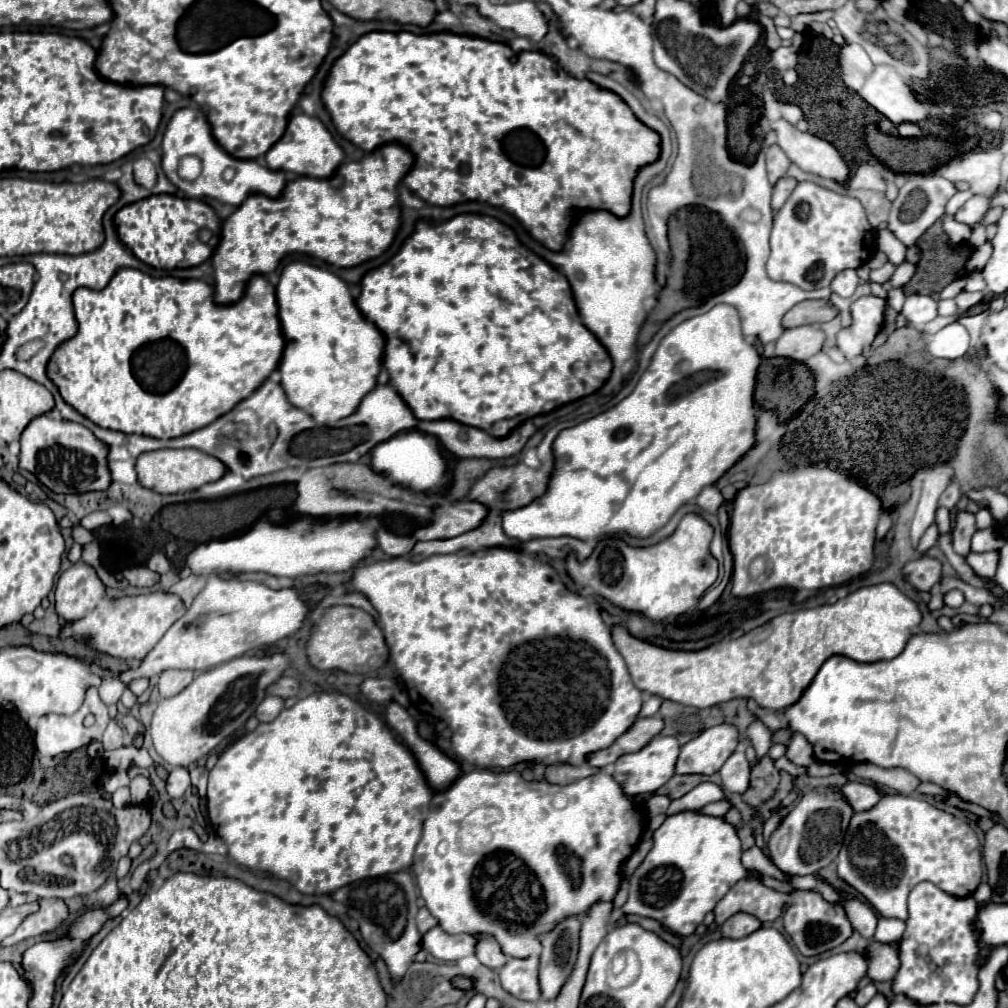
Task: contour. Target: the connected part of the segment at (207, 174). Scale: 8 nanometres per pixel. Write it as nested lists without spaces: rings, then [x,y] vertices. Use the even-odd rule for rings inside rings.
[[[182,108],[178,110],[172,120],[168,122],[164,140],[162,140],[162,170],[166,172],[168,180],[188,198],[214,198],[230,206],[240,206],[248,196],[252,194],[264,194],[264,196],[280,196],[286,184],[284,172],[272,172],[270,168],[258,164],[256,160],[236,160],[234,156],[228,156],[220,144],[216,144],[216,138],[212,136],[212,128],[200,112],[200,108]],[[184,156],[198,156],[202,160],[202,174],[194,182],[180,180],[176,174],[178,162]]]

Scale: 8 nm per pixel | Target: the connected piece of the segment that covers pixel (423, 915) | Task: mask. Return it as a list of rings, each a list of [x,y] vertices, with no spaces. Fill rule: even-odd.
[[[420,908],[420,910],[418,910],[418,916],[416,916],[416,924],[418,924],[418,930],[424,934],[424,932],[428,932],[430,928],[436,926],[436,918],[434,918],[426,908]]]

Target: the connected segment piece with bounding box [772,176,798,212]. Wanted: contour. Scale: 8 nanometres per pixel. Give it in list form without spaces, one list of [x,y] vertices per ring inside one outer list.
[[[780,178],[778,182],[776,182],[776,186],[774,186],[774,194],[772,194],[772,210],[774,212],[778,212],[780,208],[782,208],[782,204],[788,200],[788,196],[792,194],[792,190],[794,190],[794,186],[796,186],[798,182],[794,180],[794,178]]]

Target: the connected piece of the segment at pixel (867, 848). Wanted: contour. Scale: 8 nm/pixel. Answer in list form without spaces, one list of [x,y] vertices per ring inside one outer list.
[[[888,794],[872,810],[852,816],[836,858],[838,874],[854,886],[884,918],[908,918],[908,894],[920,882],[932,882],[950,896],[972,896],[982,880],[982,854],[968,822],[936,806]]]

